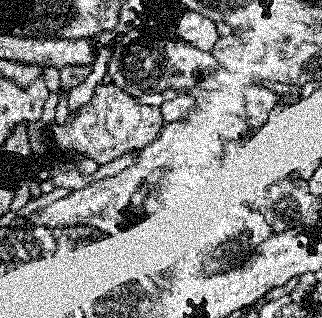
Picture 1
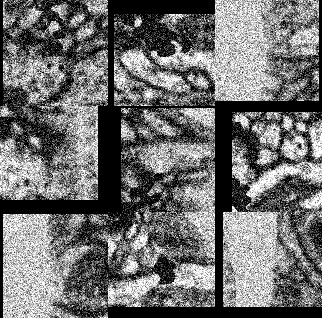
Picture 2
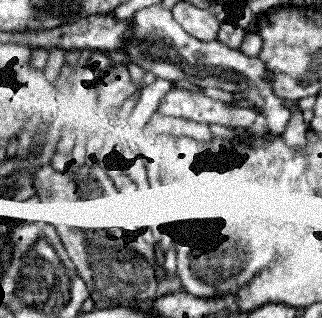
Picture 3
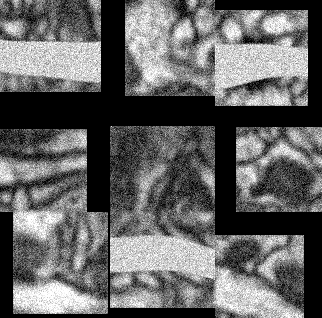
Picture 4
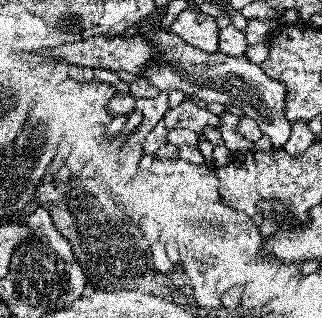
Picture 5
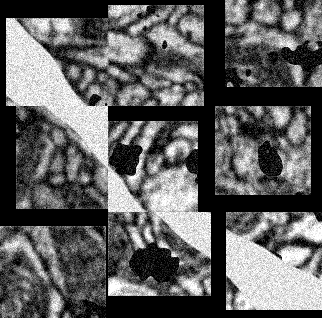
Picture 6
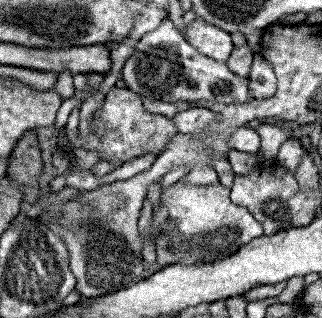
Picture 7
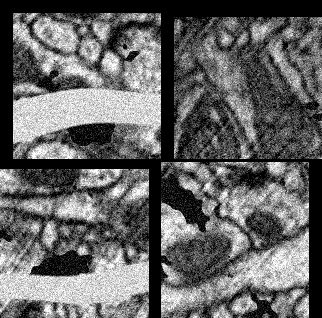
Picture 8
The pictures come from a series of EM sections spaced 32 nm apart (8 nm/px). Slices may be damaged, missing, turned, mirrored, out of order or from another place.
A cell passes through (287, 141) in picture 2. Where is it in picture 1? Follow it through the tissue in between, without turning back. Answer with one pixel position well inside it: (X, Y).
(227, 49)

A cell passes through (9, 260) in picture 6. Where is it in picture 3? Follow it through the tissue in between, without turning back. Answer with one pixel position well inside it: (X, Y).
(43, 286)

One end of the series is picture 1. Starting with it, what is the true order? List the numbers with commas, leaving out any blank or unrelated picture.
1, 7, 4, 8, 3, 6, 5, 2

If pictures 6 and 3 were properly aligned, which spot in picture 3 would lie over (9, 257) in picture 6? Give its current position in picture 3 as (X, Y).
(33, 240)

